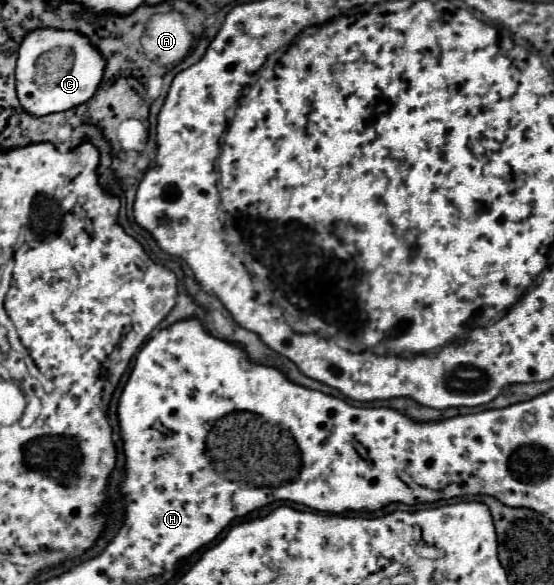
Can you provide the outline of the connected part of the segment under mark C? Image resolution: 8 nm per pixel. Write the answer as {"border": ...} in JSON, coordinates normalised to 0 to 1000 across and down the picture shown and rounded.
{"border":[[[65,50],[43,63],[36,80],[29,111],[32,173],[43,190],[65,200],[137,186],[173,159],[188,115],[188,97],[152,60],[137,53]]]}

